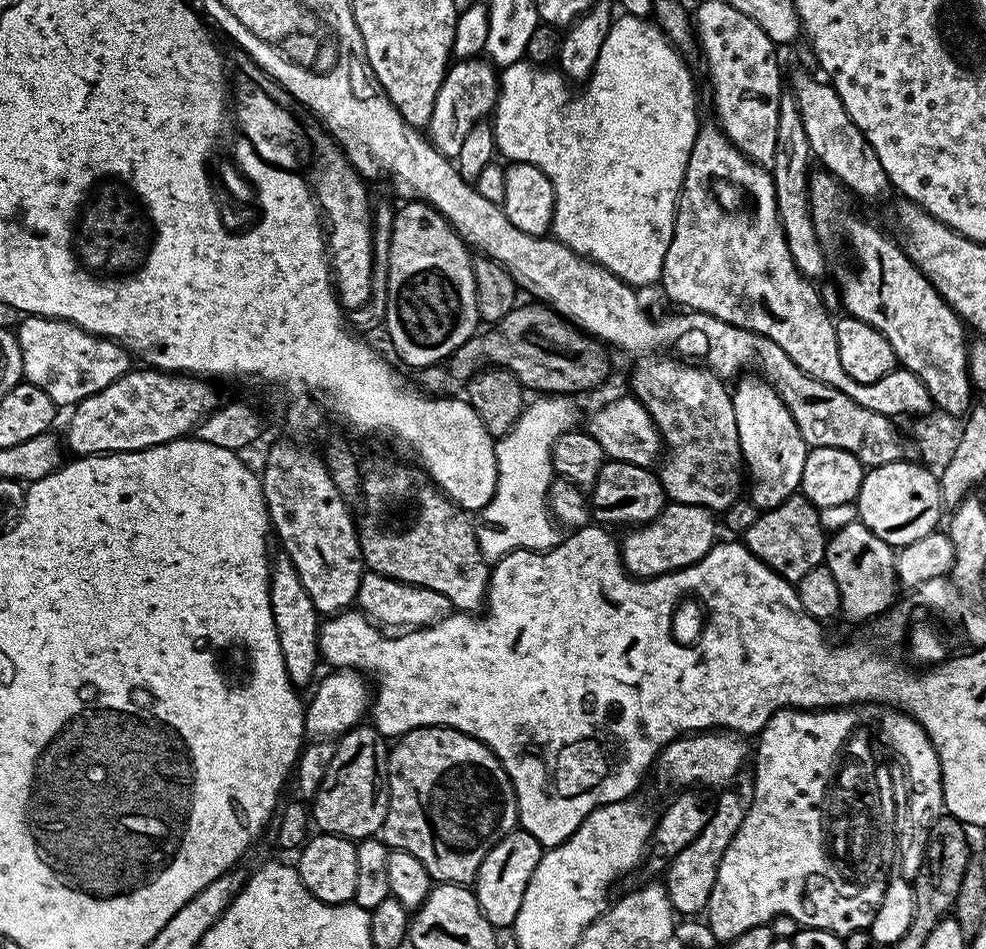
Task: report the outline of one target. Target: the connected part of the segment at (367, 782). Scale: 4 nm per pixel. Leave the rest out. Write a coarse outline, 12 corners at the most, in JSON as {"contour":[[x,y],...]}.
{"contour":[[374,726],[335,741],[310,804],[321,833],[359,842],[388,809],[388,750]]}

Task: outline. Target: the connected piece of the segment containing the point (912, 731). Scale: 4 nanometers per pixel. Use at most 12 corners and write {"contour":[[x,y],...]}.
{"contour":[[888,710],[880,736],[910,785],[911,819],[945,811],[936,748],[915,718]]}

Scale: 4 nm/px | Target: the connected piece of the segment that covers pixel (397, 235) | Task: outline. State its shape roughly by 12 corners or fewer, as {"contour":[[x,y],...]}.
{"contour":[[399,206],[384,324],[423,370],[477,331],[473,257],[438,210]]}

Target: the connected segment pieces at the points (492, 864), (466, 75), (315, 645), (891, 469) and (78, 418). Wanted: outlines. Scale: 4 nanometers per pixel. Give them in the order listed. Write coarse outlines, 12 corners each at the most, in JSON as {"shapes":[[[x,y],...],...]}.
{"shapes":[[[508,832],[486,854],[474,881],[493,928],[518,918],[538,838]],[[460,58],[444,75],[426,132],[456,158],[495,109],[498,72]],[[271,557],[270,610],[293,688],[317,679],[321,613],[294,562]],[[906,459],[868,468],[859,523],[894,550],[937,531],[937,473]],[[129,370],[71,409],[76,456],[187,437],[218,406],[199,375]]]}

